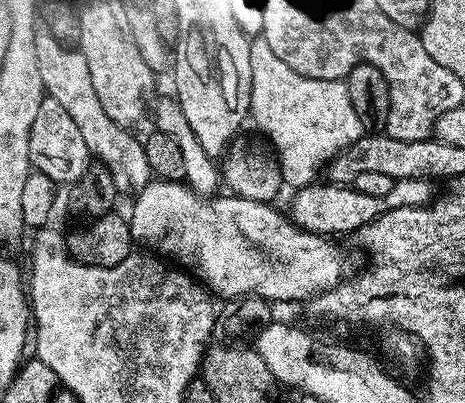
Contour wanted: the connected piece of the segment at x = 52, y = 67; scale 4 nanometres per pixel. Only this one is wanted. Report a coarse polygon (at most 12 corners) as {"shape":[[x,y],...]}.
{"shape":[[86,58],[38,59],[45,93],[74,118],[121,193],[153,179],[143,143],[98,102]]}

